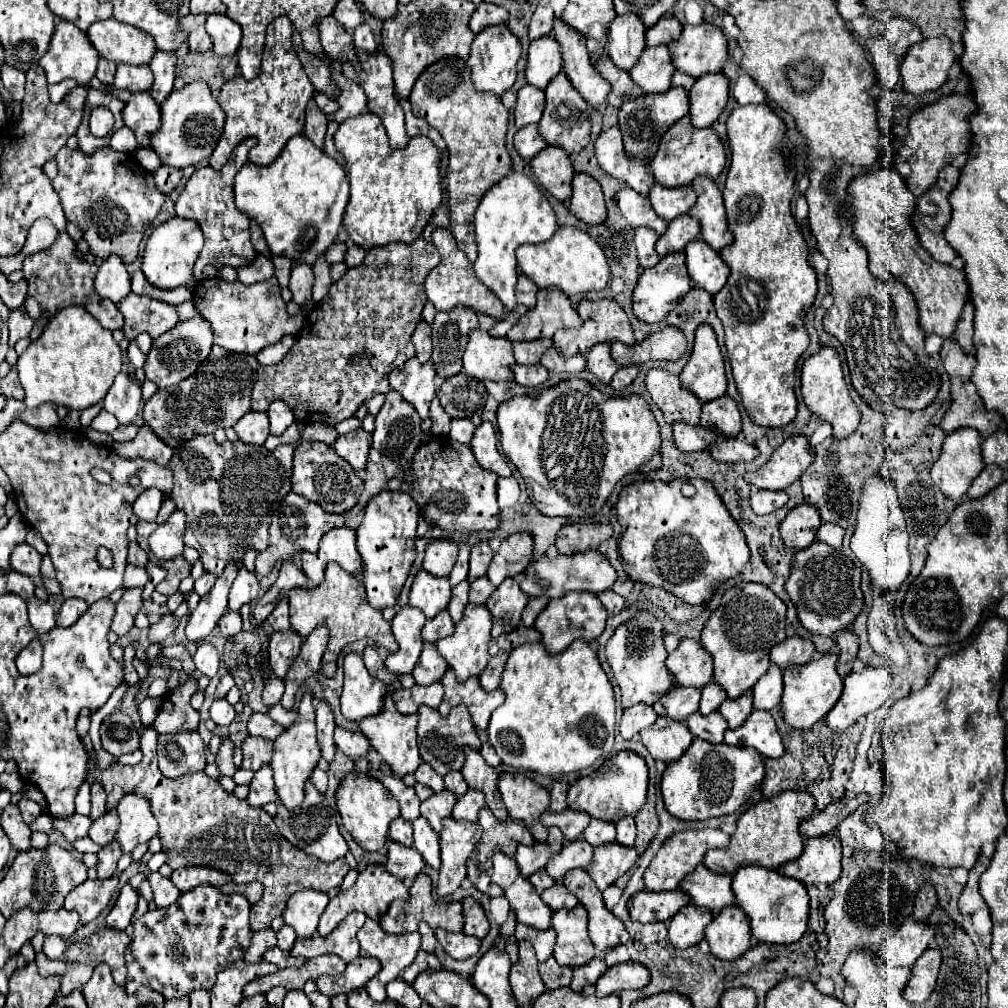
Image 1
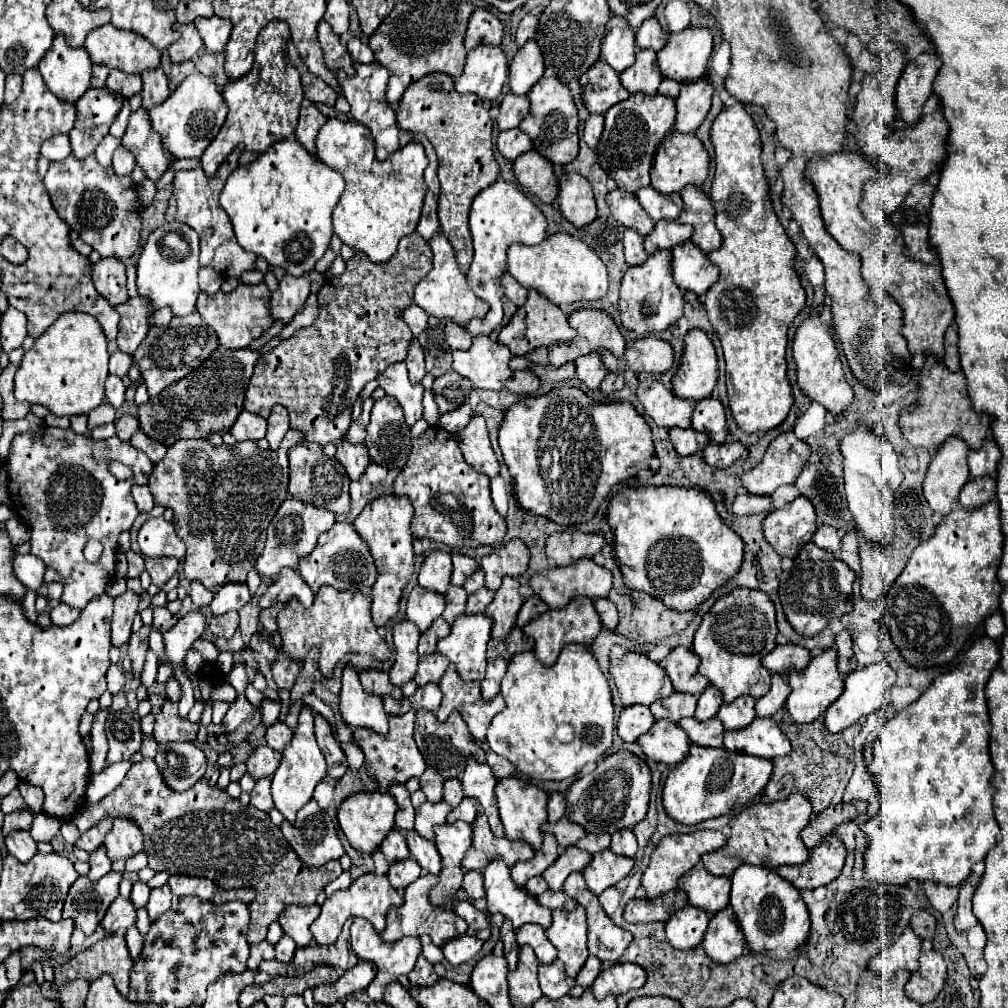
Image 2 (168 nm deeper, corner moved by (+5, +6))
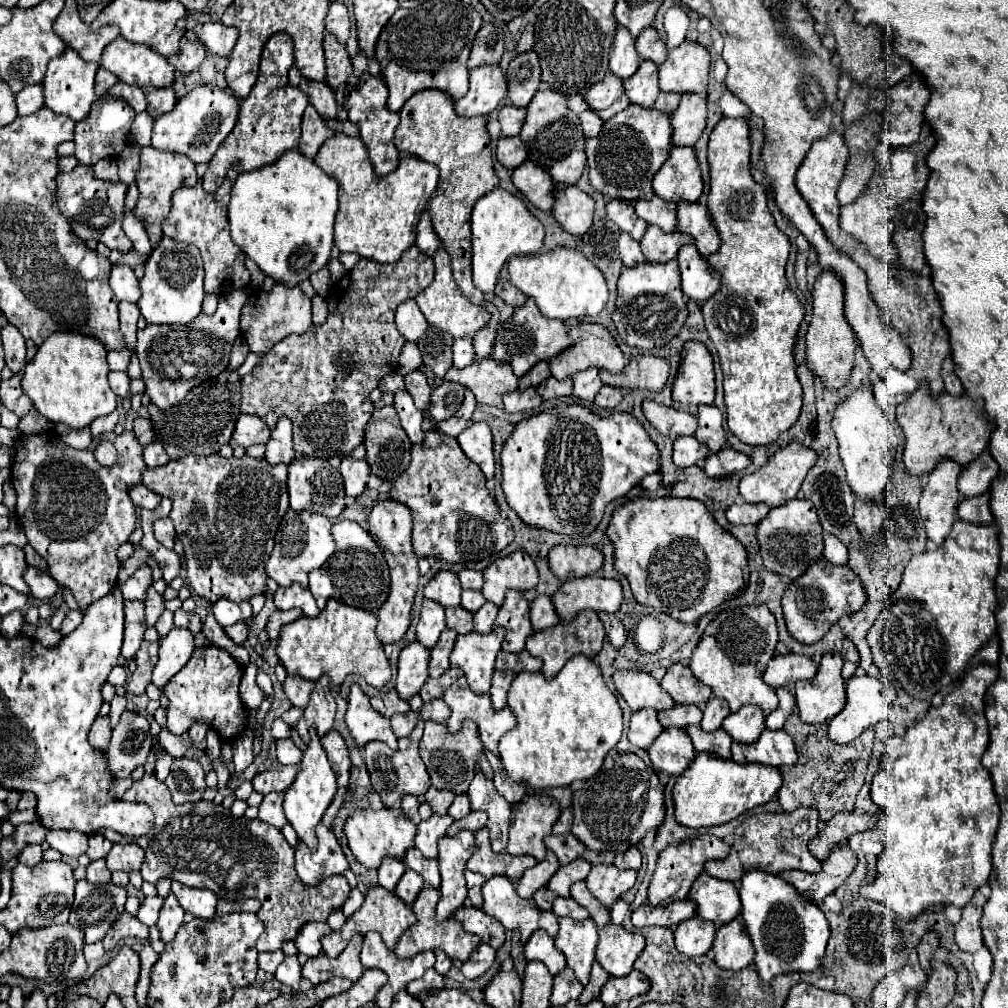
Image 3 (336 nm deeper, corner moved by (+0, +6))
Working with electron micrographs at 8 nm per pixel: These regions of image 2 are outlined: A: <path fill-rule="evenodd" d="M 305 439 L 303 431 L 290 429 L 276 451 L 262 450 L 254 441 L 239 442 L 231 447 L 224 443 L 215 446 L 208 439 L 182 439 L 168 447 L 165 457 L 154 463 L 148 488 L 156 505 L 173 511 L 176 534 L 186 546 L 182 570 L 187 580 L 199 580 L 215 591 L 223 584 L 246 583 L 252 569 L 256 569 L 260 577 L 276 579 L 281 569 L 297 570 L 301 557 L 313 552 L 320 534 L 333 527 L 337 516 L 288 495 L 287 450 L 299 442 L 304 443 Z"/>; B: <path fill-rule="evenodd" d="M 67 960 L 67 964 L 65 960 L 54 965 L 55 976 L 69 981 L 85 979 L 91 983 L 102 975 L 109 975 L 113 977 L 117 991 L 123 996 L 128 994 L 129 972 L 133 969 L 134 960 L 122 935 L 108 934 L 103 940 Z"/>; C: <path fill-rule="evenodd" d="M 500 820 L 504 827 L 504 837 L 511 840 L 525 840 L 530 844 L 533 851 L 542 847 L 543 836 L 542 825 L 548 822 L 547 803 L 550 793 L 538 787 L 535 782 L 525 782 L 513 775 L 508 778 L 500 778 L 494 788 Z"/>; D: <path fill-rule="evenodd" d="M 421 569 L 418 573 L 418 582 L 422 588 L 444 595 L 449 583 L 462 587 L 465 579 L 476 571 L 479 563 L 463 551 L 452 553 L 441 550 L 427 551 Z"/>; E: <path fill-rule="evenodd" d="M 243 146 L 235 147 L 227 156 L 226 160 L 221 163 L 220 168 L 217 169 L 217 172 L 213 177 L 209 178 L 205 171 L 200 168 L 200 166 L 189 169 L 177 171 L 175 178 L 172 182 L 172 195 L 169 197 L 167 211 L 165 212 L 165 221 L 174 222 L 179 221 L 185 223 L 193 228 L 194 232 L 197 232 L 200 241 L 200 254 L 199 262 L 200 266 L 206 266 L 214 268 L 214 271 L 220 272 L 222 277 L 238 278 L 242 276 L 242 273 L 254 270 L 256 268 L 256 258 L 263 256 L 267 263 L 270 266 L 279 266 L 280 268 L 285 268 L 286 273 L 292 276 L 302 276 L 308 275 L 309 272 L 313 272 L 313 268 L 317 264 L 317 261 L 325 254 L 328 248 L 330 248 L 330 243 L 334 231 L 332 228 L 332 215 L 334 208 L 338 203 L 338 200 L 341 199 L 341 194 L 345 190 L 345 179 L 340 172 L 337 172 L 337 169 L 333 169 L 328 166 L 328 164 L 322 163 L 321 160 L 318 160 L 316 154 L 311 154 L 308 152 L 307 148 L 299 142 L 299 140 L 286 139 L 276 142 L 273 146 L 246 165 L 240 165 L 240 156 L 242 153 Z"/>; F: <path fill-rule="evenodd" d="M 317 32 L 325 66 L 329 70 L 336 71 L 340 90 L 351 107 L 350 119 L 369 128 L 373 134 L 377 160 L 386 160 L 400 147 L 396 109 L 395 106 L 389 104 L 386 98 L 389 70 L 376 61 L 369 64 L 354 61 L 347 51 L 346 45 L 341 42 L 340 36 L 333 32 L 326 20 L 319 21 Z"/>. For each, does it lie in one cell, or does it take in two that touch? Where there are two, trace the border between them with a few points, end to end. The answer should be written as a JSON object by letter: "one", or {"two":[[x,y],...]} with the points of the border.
{"A":{"two":[[289,496],[278,506],[268,523],[265,541],[256,558],[254,568]]},"B":"one","C":"one","D":{"two":[[451,553],[451,568],[450,582]]},"E":{"two":[[240,165],[226,178],[219,194],[219,202],[230,219],[236,241],[257,257]]},"F":{"two":[[354,61],[351,73],[342,68],[336,71]]}}

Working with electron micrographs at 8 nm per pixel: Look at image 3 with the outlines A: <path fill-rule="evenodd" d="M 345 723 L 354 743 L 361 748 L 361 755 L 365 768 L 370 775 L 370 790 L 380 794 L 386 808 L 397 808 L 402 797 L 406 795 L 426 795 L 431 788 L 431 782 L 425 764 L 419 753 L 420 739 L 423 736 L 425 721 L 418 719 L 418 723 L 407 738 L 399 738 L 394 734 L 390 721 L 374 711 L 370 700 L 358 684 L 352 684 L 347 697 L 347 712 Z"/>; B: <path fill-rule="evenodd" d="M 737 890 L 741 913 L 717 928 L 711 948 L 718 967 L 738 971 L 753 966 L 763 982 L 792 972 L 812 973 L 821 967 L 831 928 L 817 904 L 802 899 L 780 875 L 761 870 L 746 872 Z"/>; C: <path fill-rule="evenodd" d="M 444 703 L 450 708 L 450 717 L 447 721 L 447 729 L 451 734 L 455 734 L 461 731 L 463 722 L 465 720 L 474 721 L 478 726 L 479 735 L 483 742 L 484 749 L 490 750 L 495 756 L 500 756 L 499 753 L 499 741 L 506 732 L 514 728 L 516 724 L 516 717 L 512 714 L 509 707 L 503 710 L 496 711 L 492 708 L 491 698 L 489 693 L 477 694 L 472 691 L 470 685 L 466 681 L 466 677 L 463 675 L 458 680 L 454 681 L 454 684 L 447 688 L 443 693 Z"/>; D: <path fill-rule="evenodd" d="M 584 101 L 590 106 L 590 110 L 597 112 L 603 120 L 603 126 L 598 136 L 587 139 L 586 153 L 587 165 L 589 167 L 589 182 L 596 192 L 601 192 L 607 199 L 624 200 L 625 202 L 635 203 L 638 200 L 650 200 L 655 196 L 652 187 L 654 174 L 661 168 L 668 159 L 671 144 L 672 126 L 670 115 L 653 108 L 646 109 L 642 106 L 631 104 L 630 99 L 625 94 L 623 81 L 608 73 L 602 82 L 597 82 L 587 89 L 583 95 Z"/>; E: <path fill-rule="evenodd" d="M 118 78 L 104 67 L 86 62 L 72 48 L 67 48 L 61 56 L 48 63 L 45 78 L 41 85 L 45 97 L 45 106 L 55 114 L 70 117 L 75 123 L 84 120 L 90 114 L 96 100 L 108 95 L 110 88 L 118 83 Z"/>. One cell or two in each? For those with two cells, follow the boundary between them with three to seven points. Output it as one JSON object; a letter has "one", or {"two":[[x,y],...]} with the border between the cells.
{"A":{"two":[[398,739],[398,746],[394,749],[379,740],[372,740],[361,749]]},"B":{"two":[[740,913],[744,927],[753,945],[752,965]]},"C":"one","D":{"two":[[630,104],[616,113],[603,121]]},"E":{"two":[[99,67],[94,76],[94,93],[98,99]]}}

